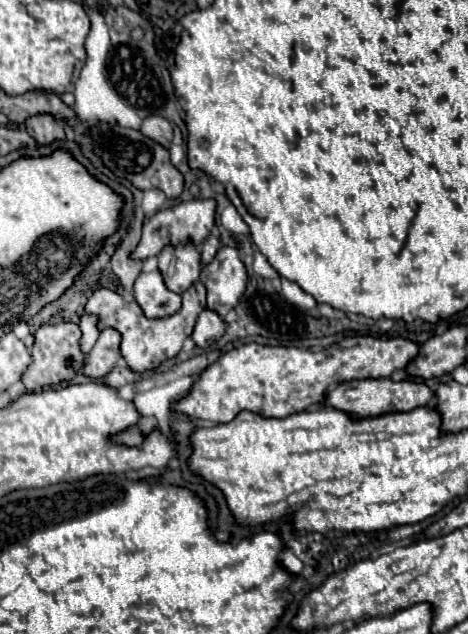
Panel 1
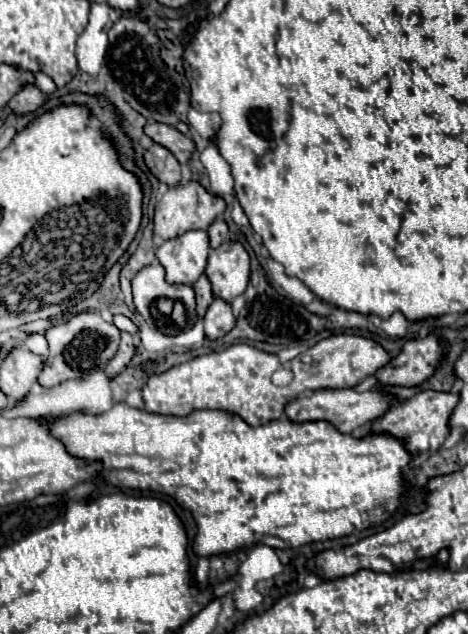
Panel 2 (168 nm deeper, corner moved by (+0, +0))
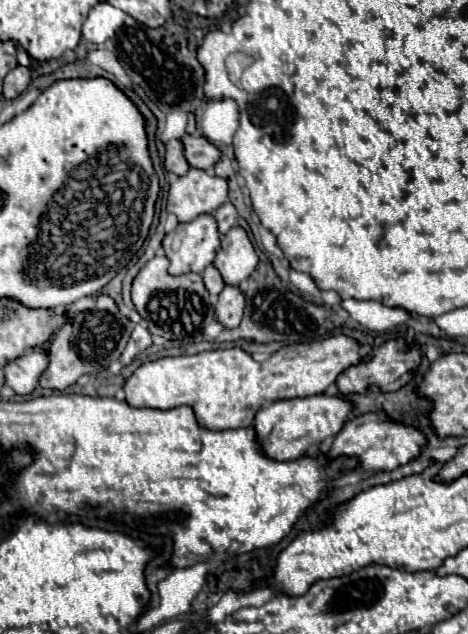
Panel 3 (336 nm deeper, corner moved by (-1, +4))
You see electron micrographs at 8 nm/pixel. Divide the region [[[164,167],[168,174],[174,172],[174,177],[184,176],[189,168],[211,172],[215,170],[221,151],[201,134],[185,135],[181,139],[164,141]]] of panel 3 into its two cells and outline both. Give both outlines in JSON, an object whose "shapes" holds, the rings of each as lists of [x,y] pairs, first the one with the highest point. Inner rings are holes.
{"shapes":[[[[199,133],[185,135],[181,139],[190,166],[213,173],[218,160],[223,156],[219,148]]],[[[182,139],[164,141],[163,144],[166,146],[163,161],[168,174],[174,172],[174,177],[186,175],[191,166],[186,160]]]]}

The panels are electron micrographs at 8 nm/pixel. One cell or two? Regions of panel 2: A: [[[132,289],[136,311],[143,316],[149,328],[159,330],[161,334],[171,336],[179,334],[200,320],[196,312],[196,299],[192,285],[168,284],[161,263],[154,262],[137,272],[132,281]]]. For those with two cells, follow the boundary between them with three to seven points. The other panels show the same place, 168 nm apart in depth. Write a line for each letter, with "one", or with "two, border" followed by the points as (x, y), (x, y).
A: one

